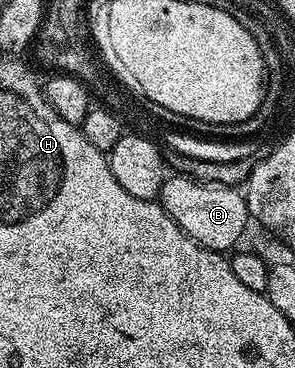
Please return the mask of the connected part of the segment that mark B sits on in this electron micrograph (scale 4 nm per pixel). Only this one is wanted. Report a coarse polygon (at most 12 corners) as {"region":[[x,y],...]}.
{"region":[[181,175],[160,204],[198,245],[233,250],[246,198],[228,185]]}

